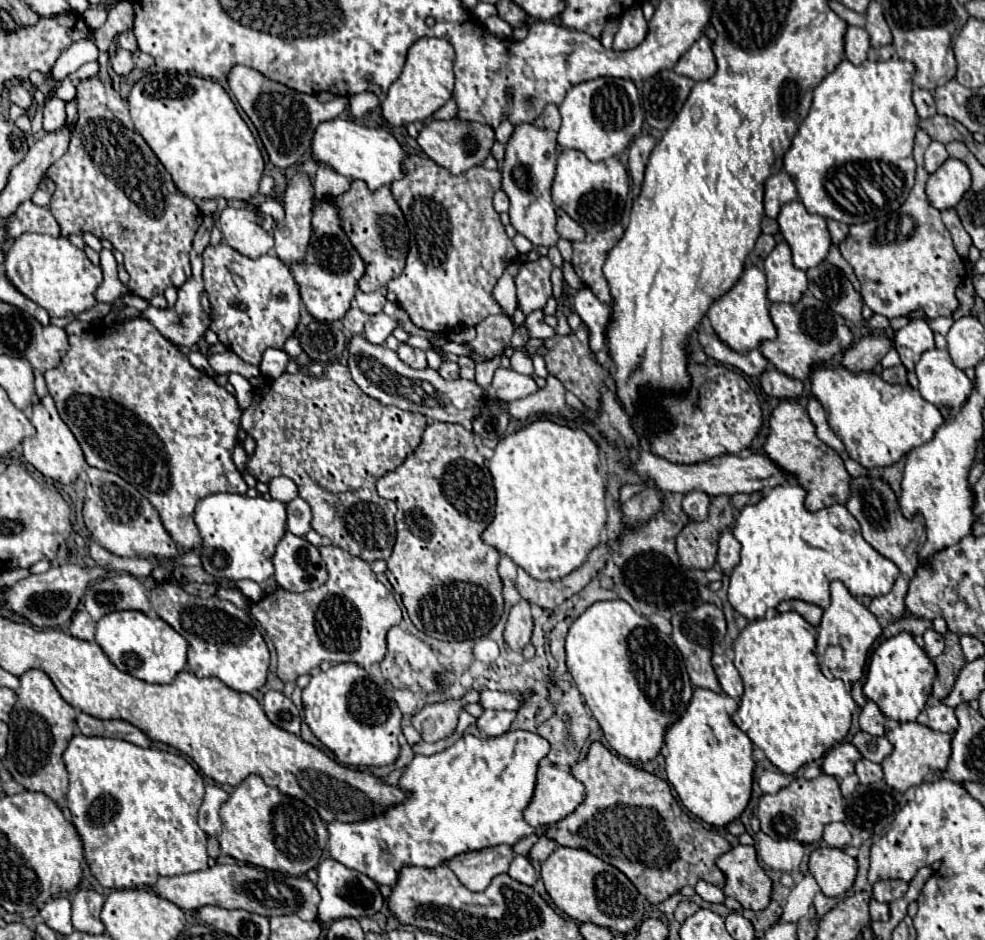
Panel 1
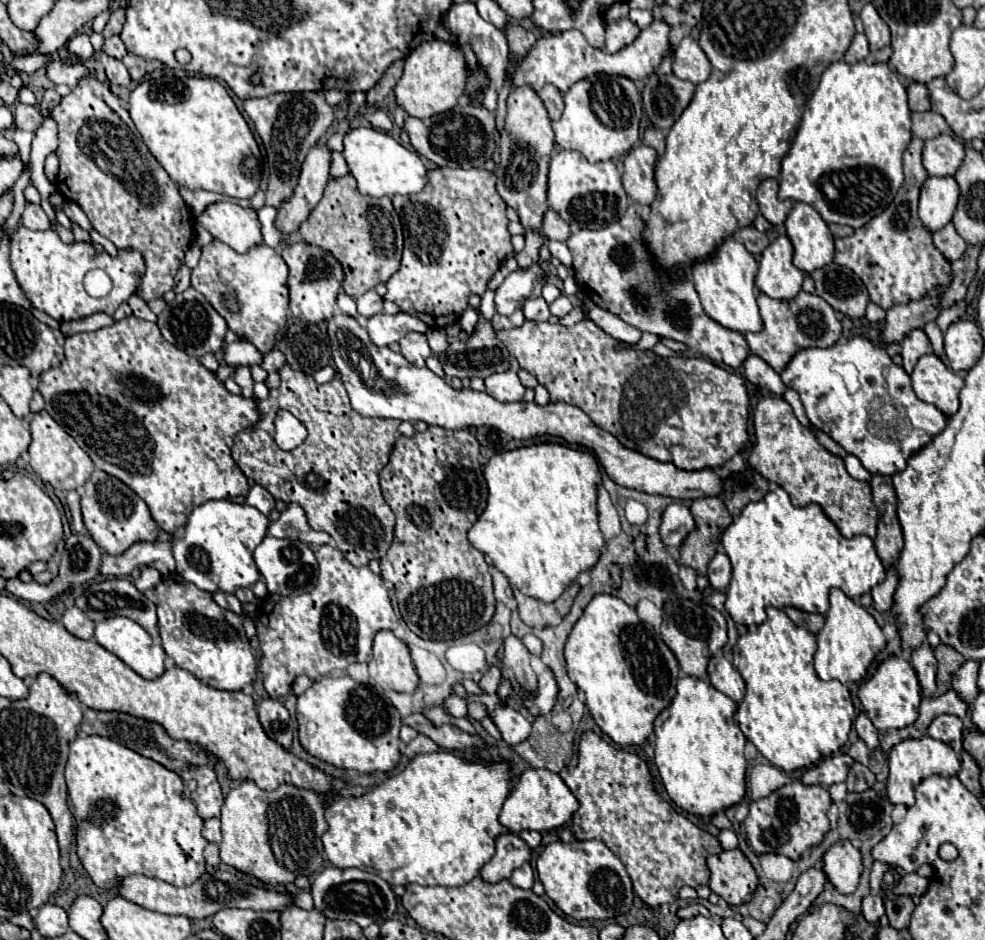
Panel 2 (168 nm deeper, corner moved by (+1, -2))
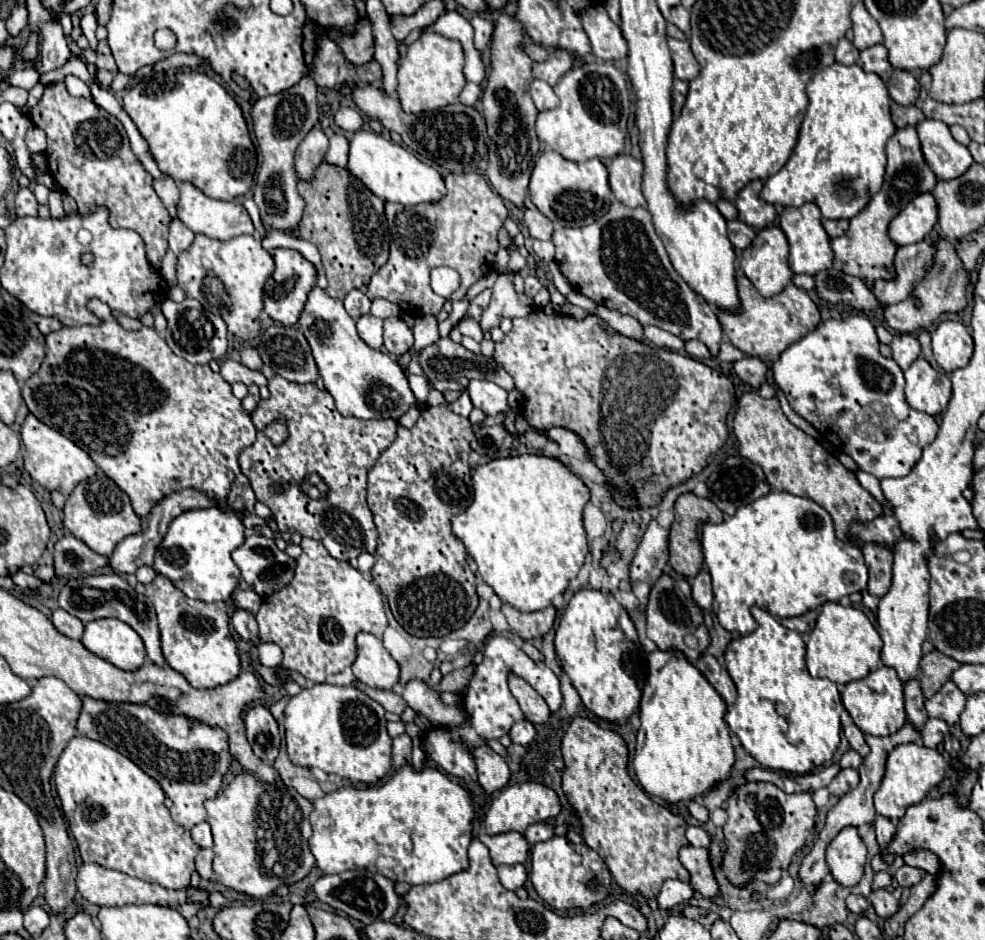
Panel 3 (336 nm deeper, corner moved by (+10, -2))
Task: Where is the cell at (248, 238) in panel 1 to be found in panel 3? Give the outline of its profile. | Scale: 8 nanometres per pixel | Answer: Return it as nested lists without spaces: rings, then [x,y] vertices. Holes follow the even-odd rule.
[[[180,182],[180,198],[176,204],[178,218],[196,234],[204,234],[216,240],[232,240],[242,234],[252,234],[254,226],[246,212],[246,208],[240,202],[222,202],[208,198],[202,190],[198,190],[192,182]]]

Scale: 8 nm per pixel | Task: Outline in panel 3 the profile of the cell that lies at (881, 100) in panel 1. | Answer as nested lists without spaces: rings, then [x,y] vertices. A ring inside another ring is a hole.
[[[834,62],[820,70],[808,84],[808,110],[800,128],[798,144],[786,162],[786,166],[770,176],[764,182],[760,198],[768,204],[780,206],[802,206],[804,202],[818,204],[824,218],[838,220],[838,218],[854,218],[870,200],[870,194],[878,192],[884,182],[884,168],[886,168],[886,154],[884,146],[886,140],[896,132],[896,126],[890,118],[890,96],[886,84],[880,76],[864,72],[860,66],[844,66]]]

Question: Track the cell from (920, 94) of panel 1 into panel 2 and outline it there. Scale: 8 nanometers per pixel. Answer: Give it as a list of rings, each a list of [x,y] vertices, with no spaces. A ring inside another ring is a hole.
[[[911,82],[909,88],[907,88],[907,94],[909,94],[909,108],[913,112],[927,112],[931,108],[931,104],[929,104],[929,92],[927,92],[925,84]]]

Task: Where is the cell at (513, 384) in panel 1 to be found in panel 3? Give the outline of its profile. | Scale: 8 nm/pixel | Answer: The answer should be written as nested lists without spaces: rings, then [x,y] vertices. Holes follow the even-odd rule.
[[[472,380],[468,386],[474,408],[480,408],[486,416],[508,412],[508,394],[498,384],[488,380]]]

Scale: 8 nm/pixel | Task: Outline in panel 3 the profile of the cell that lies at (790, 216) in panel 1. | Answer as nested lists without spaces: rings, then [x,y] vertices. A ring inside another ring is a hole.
[[[806,202],[800,208],[794,208],[794,206],[784,208],[784,212],[780,214],[780,228],[784,230],[790,242],[790,268],[794,274],[814,276],[832,266],[834,252],[830,248],[830,238],[822,228],[822,214],[814,202]]]

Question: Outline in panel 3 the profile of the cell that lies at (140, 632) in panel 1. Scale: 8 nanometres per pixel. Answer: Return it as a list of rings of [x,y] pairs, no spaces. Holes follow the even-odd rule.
[[[104,618],[88,622],[82,644],[92,654],[108,660],[120,670],[136,670],[146,660],[142,638],[122,620]]]

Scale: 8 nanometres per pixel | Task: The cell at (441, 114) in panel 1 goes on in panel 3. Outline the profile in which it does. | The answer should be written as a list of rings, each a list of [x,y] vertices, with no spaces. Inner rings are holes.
[[[468,82],[468,84],[464,86],[464,90],[460,92],[460,102],[462,102],[462,104],[466,104],[466,106],[474,106],[474,104],[476,104],[476,100],[480,98],[480,94],[482,94],[480,86],[478,86],[478,84]]]

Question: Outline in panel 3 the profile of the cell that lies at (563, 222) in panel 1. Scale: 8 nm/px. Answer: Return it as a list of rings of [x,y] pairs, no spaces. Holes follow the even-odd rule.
[[[526,210],[524,212],[524,222],[530,230],[530,236],[532,238],[538,238],[538,240],[550,240],[552,238],[552,222],[538,210]]]

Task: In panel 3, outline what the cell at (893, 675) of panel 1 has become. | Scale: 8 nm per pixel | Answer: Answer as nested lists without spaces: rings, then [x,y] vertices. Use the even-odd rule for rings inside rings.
[[[880,666],[878,670],[870,672],[866,678],[858,682],[846,684],[842,692],[842,704],[848,710],[852,722],[864,732],[872,736],[890,736],[898,732],[906,724],[904,712],[904,684],[896,676],[896,672],[888,666]]]

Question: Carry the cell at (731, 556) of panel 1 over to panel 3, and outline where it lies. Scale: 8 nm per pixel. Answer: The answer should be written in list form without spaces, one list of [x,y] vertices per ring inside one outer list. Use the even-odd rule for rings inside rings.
[[[702,570],[702,572],[694,578],[694,584],[692,584],[692,598],[694,598],[694,602],[700,606],[700,610],[704,610],[704,612],[710,610],[712,600],[714,600],[714,594],[712,594],[710,574],[708,574],[706,570]]]

